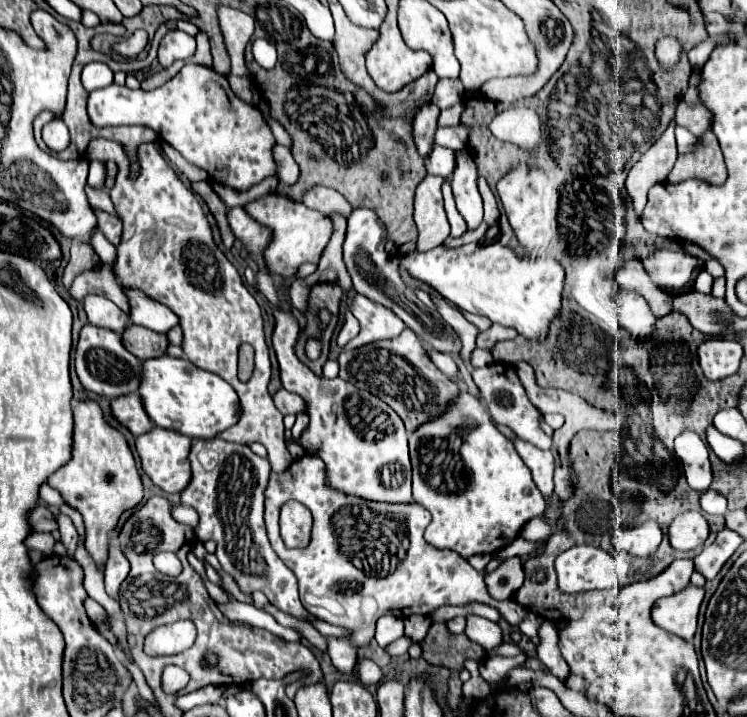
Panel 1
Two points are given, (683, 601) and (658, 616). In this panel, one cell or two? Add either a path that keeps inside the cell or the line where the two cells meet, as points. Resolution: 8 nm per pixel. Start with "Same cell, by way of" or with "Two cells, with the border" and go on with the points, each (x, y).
Same cell, by way of (685, 605)

